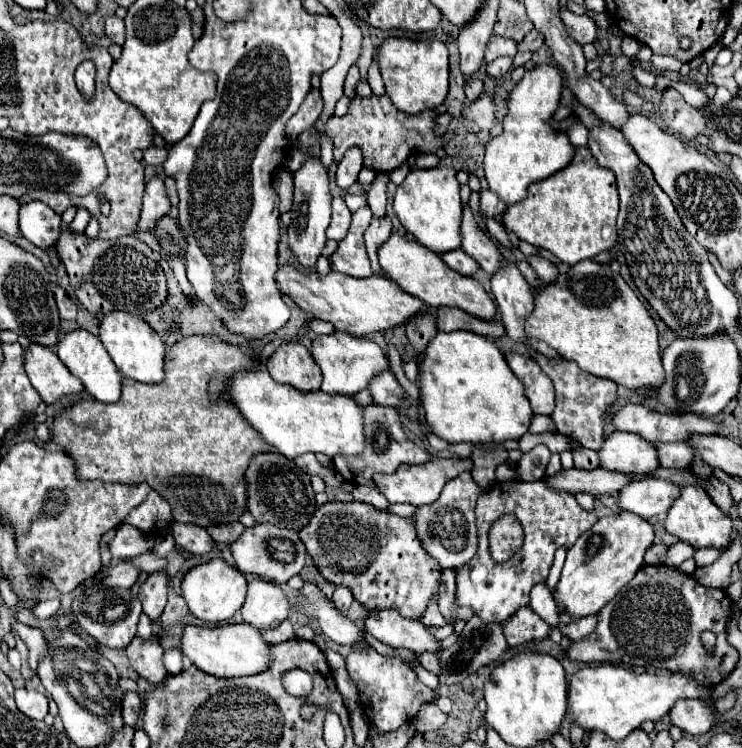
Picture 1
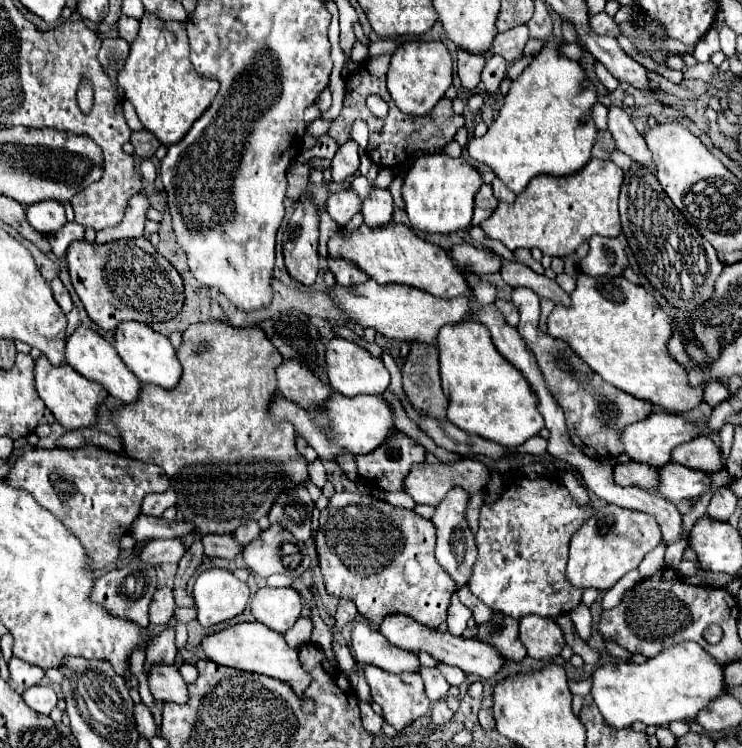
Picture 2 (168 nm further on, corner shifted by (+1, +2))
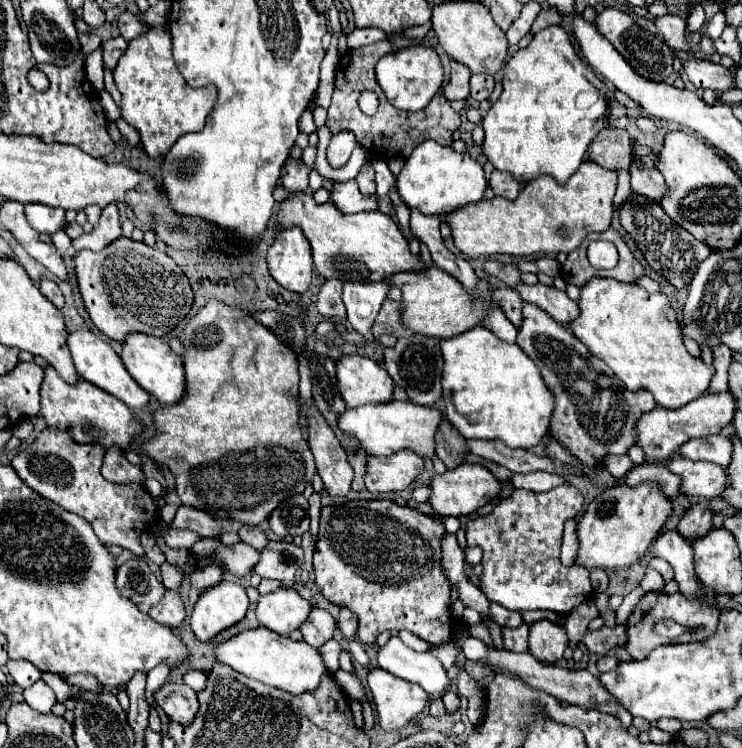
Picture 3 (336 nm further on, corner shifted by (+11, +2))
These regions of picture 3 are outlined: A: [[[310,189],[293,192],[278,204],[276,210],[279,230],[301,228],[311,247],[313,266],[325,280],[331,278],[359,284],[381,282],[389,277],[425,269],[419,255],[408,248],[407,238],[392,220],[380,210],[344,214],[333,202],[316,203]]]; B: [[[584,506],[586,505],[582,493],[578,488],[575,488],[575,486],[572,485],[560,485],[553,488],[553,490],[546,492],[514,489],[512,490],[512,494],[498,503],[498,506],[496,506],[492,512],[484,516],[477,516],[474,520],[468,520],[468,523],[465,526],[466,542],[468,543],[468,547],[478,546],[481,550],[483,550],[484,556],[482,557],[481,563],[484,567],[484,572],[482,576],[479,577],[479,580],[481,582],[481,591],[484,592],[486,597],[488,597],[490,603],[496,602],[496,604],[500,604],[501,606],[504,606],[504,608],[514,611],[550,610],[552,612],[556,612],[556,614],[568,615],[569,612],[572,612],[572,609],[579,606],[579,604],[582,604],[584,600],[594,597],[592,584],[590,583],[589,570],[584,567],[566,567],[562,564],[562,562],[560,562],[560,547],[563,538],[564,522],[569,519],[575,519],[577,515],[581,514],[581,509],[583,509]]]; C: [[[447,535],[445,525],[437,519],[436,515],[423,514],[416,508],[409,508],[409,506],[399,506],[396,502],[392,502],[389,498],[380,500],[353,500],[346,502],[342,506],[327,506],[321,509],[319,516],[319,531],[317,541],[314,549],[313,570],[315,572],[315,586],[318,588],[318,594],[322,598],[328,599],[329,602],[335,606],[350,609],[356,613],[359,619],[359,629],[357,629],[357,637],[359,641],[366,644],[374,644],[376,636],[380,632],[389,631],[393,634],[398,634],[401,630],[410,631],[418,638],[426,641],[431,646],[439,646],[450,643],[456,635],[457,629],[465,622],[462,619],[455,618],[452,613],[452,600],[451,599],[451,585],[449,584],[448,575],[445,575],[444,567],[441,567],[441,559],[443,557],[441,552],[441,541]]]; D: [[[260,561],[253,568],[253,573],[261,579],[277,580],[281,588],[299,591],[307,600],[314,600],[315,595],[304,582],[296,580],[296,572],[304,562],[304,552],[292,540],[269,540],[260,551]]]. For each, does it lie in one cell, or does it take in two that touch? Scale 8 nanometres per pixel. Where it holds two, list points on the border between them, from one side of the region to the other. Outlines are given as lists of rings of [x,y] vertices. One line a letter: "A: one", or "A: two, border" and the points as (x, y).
A: one
B: one
C: one
D: one

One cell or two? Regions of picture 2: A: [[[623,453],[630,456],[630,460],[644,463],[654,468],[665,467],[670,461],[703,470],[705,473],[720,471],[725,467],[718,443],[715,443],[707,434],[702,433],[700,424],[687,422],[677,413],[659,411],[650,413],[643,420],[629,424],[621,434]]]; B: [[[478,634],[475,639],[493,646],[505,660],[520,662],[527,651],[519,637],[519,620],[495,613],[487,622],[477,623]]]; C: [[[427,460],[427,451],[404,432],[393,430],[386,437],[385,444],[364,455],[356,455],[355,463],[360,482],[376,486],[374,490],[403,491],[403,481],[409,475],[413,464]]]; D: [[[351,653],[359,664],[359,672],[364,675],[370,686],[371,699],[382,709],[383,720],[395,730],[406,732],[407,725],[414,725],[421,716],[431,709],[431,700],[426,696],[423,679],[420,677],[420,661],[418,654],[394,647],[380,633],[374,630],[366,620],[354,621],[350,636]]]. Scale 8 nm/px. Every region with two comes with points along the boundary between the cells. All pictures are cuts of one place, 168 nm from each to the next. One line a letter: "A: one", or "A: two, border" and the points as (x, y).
A: two, border (702, 433), (687, 442), (680, 443), (670, 453), (671, 460)
B: one
C: one
D: two, border (359, 667), (362, 664), (370, 663), (392, 673), (404, 670), (418, 672)

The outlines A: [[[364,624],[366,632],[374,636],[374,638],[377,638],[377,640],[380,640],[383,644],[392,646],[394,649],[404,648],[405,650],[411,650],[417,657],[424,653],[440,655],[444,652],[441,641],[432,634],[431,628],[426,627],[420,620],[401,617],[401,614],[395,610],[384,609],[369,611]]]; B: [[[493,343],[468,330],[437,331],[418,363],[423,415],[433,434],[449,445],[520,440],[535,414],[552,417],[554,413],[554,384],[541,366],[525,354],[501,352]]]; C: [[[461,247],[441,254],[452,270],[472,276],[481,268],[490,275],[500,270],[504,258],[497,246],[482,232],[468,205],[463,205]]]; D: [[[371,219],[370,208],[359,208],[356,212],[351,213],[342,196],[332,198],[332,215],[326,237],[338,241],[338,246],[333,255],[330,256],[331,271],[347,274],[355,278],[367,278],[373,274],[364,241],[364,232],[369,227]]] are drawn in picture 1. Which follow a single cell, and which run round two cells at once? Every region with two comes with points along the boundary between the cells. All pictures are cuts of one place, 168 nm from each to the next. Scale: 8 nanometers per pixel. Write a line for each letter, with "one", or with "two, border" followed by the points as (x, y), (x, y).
A: one
B: two, border (502, 352), (506, 364), (522, 384), (524, 396), (535, 413)
C: two, border (460, 248), (468, 253), (480, 267)
D: two, border (352, 213), (346, 234), (338, 241)

